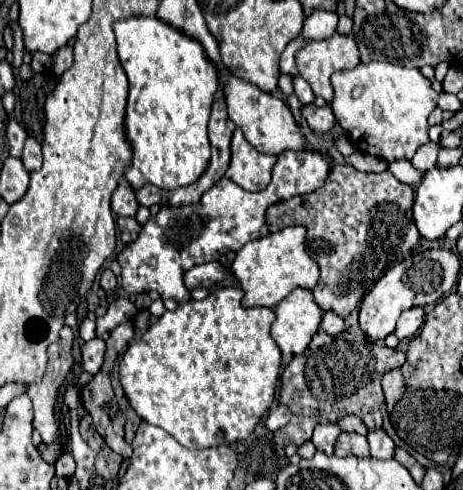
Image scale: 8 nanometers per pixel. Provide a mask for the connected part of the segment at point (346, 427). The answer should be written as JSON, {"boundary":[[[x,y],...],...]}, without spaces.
{"boundary":[[[343,417],[341,421],[339,421],[339,427],[343,429],[343,431],[355,431],[355,433],[359,433],[359,435],[367,435],[367,427],[365,427],[365,423],[359,419],[359,417]]]}

